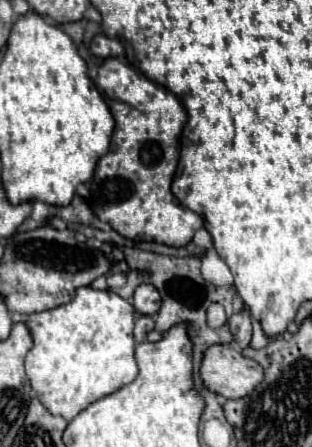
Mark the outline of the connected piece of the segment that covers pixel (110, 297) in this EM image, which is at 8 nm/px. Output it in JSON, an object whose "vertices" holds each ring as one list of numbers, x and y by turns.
{"vertices":[[78,288,68,304,32,312,24,318,32,334,26,374,36,398,54,416,72,420,88,404,120,390,138,376,134,360,134,308,112,290]]}

